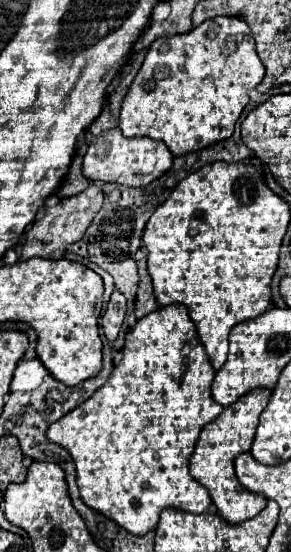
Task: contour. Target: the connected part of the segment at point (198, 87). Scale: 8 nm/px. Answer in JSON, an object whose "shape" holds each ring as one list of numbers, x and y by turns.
{"shape":[[238,17,210,19,190,33,160,37,152,43,144,65,122,103,118,127,124,137,152,137,164,141,174,157,200,151,208,145,228,139,234,133,234,125,250,101,248,91,252,91,262,77,264,65,256,55,250,27]]}

